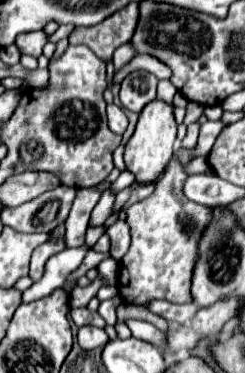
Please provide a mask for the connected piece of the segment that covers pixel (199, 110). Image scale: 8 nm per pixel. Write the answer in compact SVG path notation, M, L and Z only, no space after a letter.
M190 101L188 107L186 107L186 119L184 119L183 123L186 123L186 126L188 126L190 123L198 121L202 115L204 115L204 107L200 103L192 103Z

